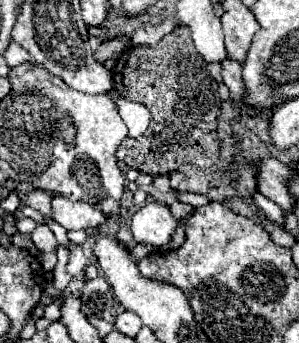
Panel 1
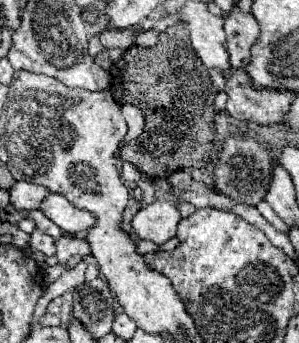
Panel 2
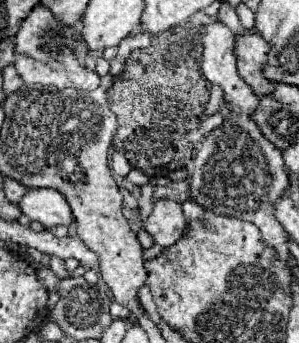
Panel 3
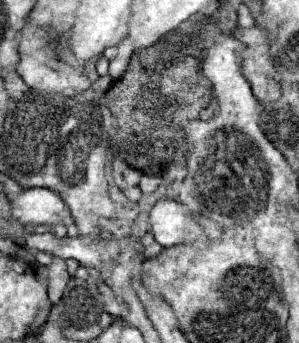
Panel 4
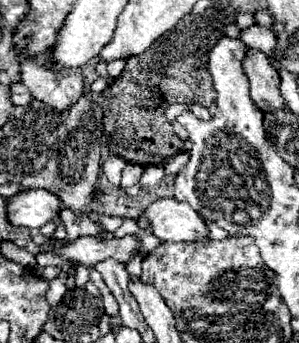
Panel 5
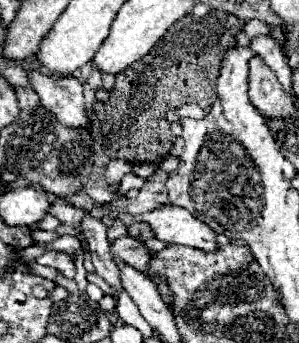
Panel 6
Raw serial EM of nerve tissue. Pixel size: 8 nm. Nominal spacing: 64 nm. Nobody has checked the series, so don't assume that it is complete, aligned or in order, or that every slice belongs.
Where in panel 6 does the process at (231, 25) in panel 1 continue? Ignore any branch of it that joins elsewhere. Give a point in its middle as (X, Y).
(267, 97)

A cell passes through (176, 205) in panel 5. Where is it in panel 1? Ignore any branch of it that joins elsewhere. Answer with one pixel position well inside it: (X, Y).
(155, 225)

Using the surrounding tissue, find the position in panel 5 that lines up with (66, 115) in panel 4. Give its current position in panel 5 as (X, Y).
(65, 115)

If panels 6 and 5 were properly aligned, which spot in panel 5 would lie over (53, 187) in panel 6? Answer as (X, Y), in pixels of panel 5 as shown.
(55, 187)

